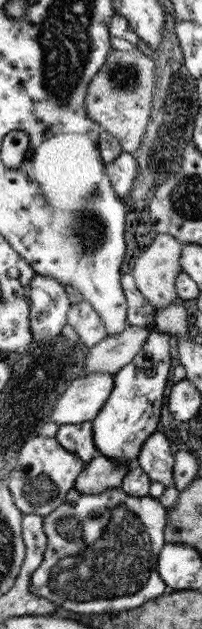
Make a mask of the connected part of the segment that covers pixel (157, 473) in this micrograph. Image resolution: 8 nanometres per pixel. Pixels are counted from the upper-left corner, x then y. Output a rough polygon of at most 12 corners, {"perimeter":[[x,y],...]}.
{"perimeter":[[153,432],[137,465],[152,482],[173,485],[174,455],[169,439]]}

